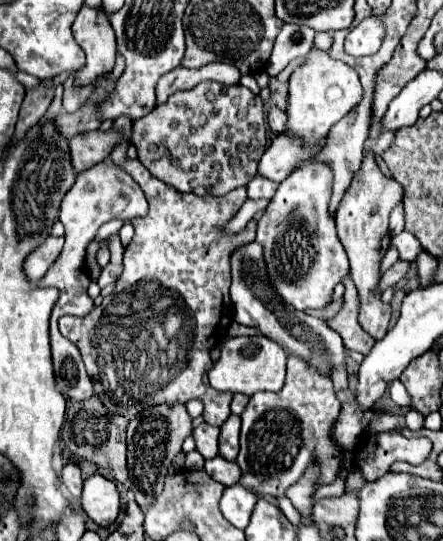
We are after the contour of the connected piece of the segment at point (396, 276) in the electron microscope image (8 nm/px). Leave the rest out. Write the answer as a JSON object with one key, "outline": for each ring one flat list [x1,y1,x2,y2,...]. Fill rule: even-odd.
{"outline":[[399,259,391,269,387,269,385,275,383,275,383,279,381,279,381,291,385,291,389,285,399,283,405,277,405,273,407,273,409,267,411,267,411,263,405,263,405,261]]}

